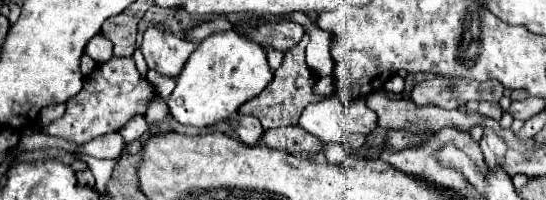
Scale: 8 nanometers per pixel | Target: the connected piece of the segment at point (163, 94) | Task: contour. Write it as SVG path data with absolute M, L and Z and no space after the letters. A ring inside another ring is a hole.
M147 71L147 79L149 79L151 85L155 87L157 95L159 95L163 101L167 101L167 95L171 95L171 91L175 89L175 79L171 79L171 77L161 77L161 75L157 75L155 71Z

